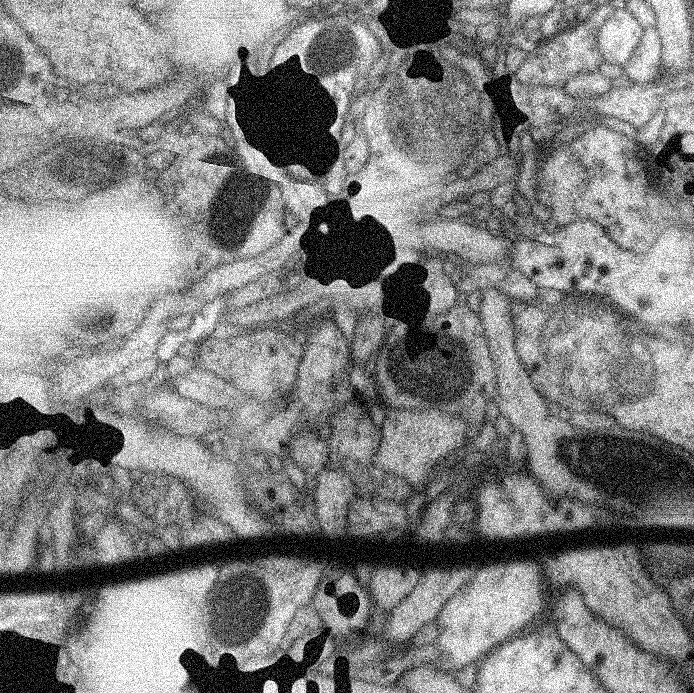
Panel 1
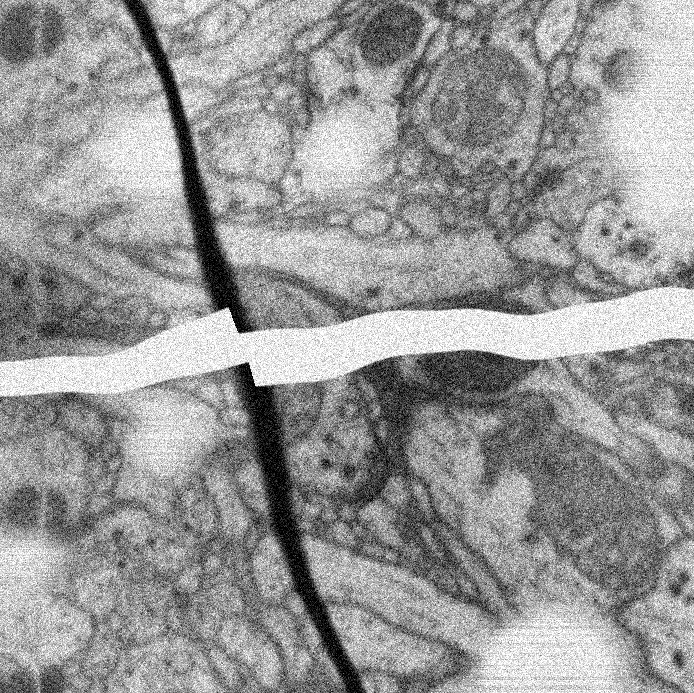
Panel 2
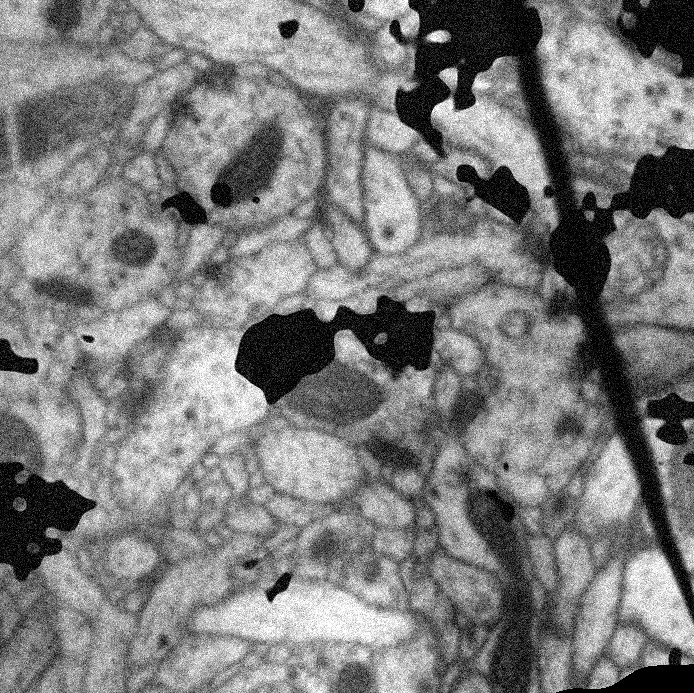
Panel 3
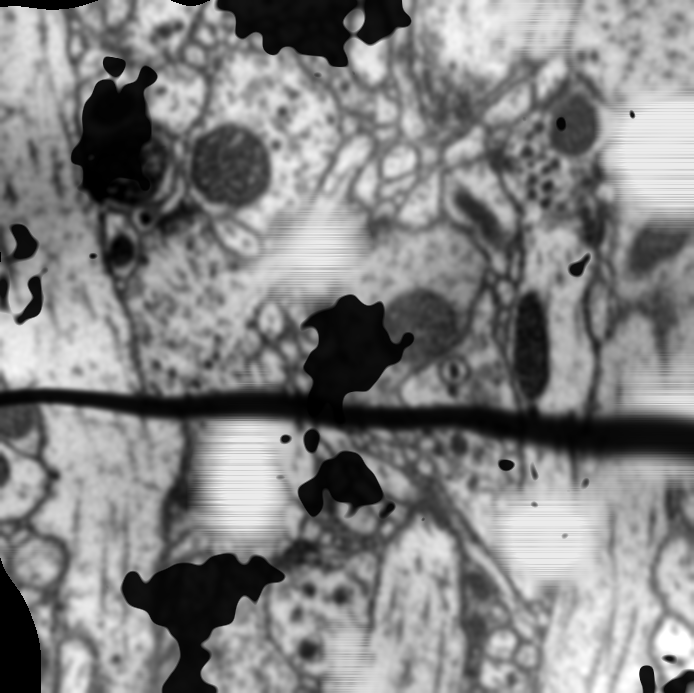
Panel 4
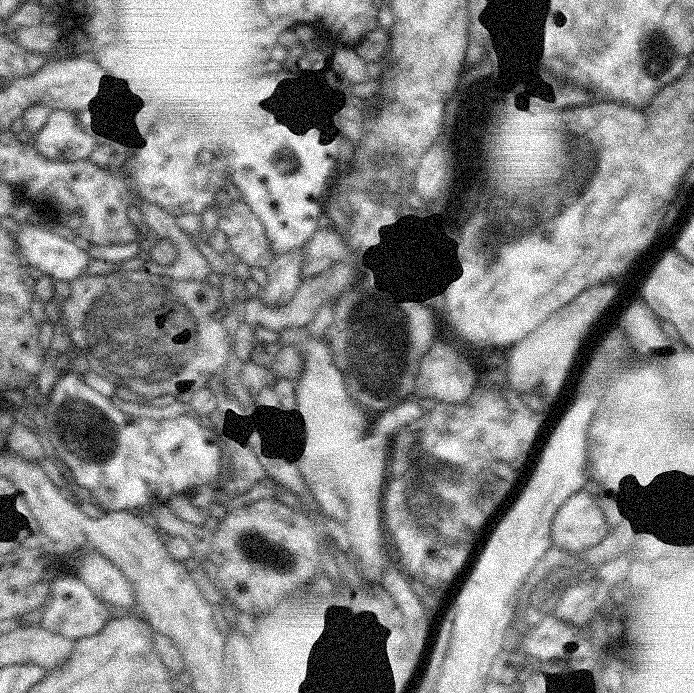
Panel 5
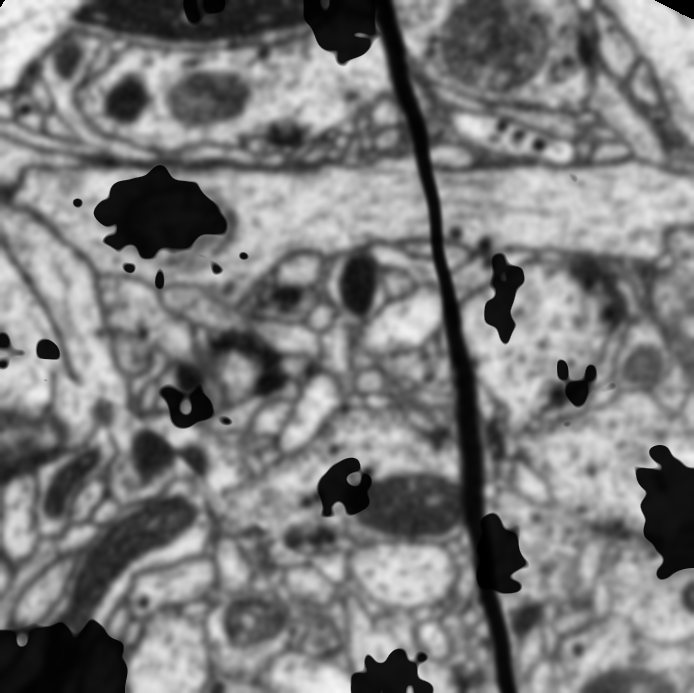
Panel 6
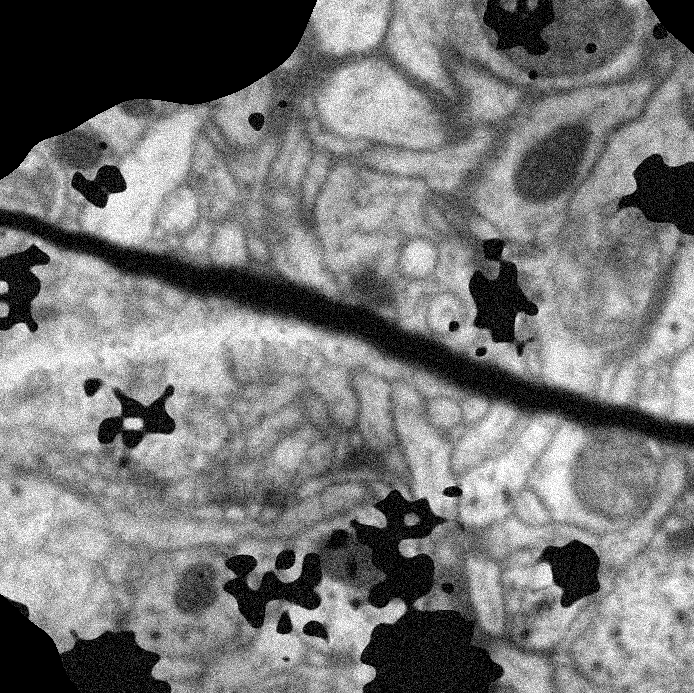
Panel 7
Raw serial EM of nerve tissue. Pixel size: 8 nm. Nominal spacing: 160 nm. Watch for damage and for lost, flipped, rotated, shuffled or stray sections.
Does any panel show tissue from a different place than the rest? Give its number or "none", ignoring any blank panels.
4

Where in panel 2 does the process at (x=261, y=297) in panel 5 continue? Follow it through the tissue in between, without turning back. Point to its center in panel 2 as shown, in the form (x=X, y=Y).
(x=541, y=242)

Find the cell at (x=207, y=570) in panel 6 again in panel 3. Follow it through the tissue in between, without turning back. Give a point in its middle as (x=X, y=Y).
(x=477, y=591)

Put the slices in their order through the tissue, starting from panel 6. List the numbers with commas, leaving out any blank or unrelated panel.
6, 3, 7, 1, 5, 2

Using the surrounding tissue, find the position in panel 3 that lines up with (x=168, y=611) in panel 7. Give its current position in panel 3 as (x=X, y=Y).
(x=94, y=255)

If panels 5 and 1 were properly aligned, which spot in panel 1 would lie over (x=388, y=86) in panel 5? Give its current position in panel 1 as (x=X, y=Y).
(x=691, y=382)

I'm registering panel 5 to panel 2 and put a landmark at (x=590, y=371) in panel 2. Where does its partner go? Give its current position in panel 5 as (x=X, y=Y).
(x=378, y=210)

